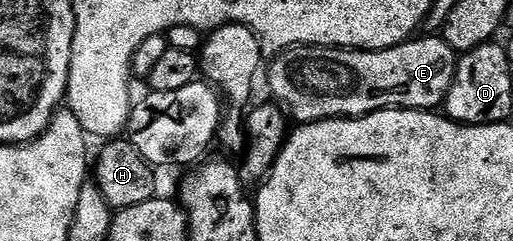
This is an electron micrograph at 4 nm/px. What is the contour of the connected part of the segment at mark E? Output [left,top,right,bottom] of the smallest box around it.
[269,34,458,125]

